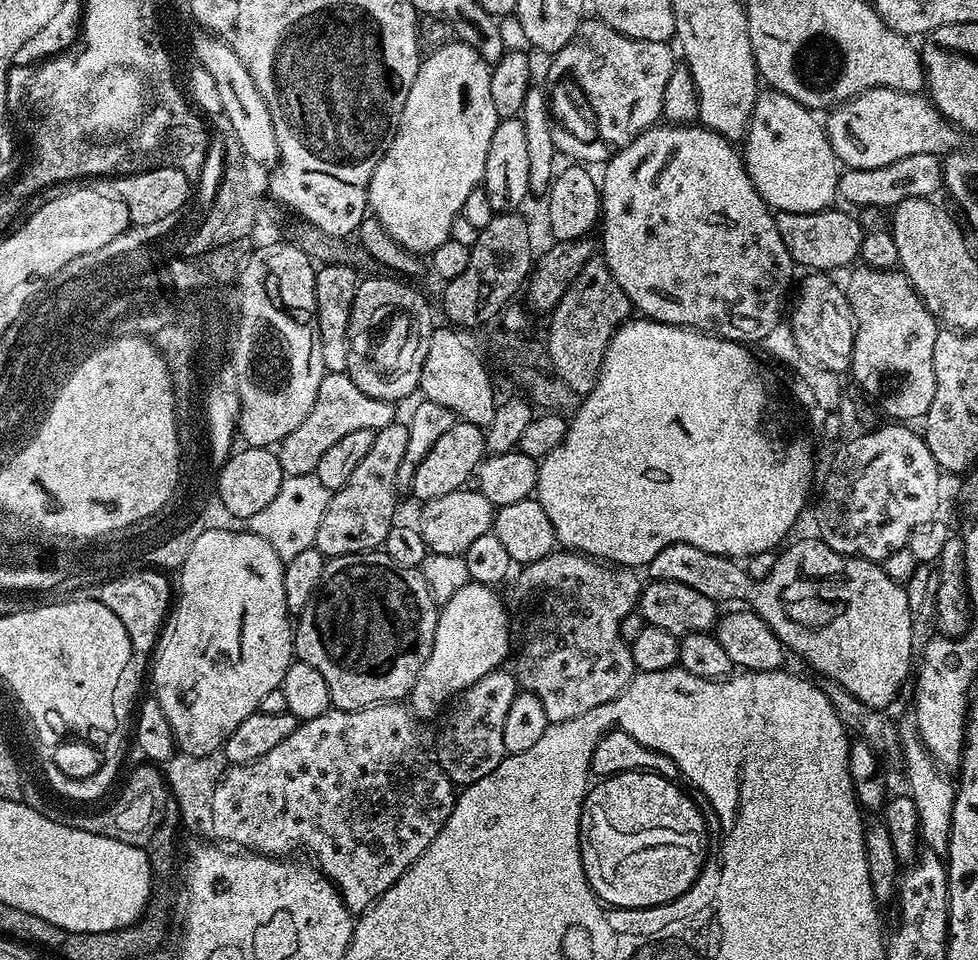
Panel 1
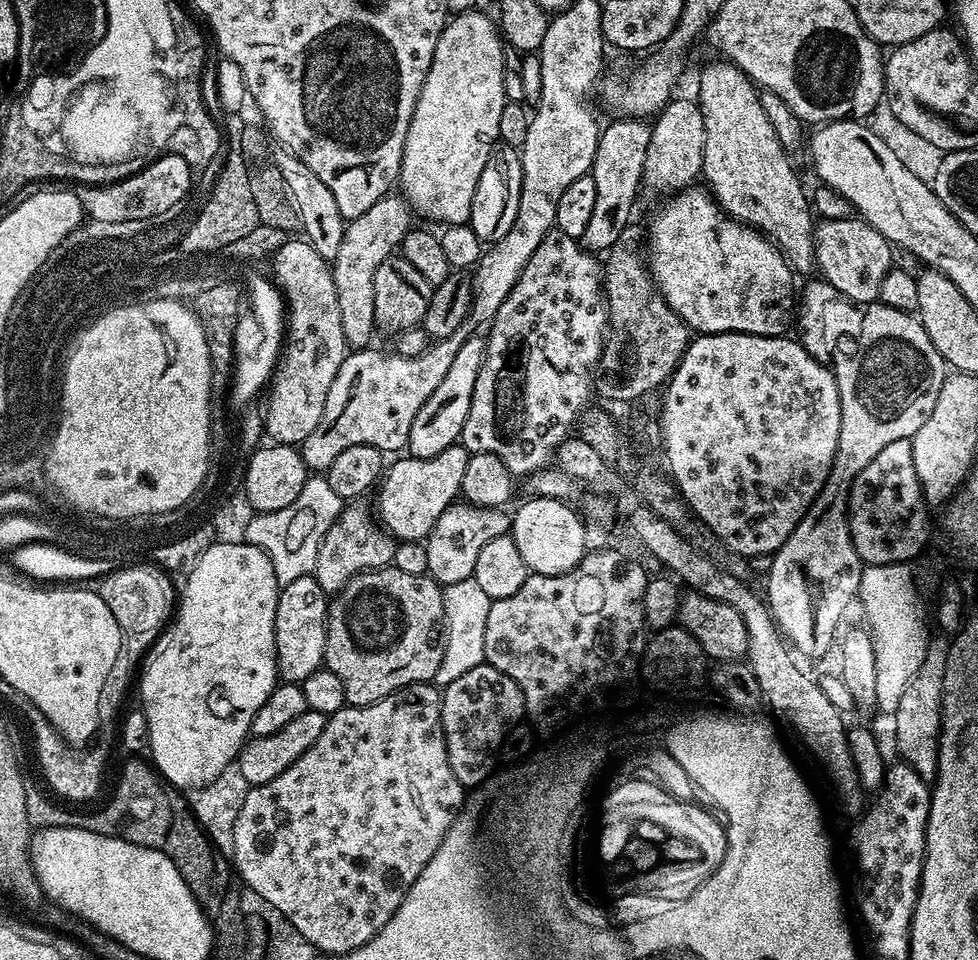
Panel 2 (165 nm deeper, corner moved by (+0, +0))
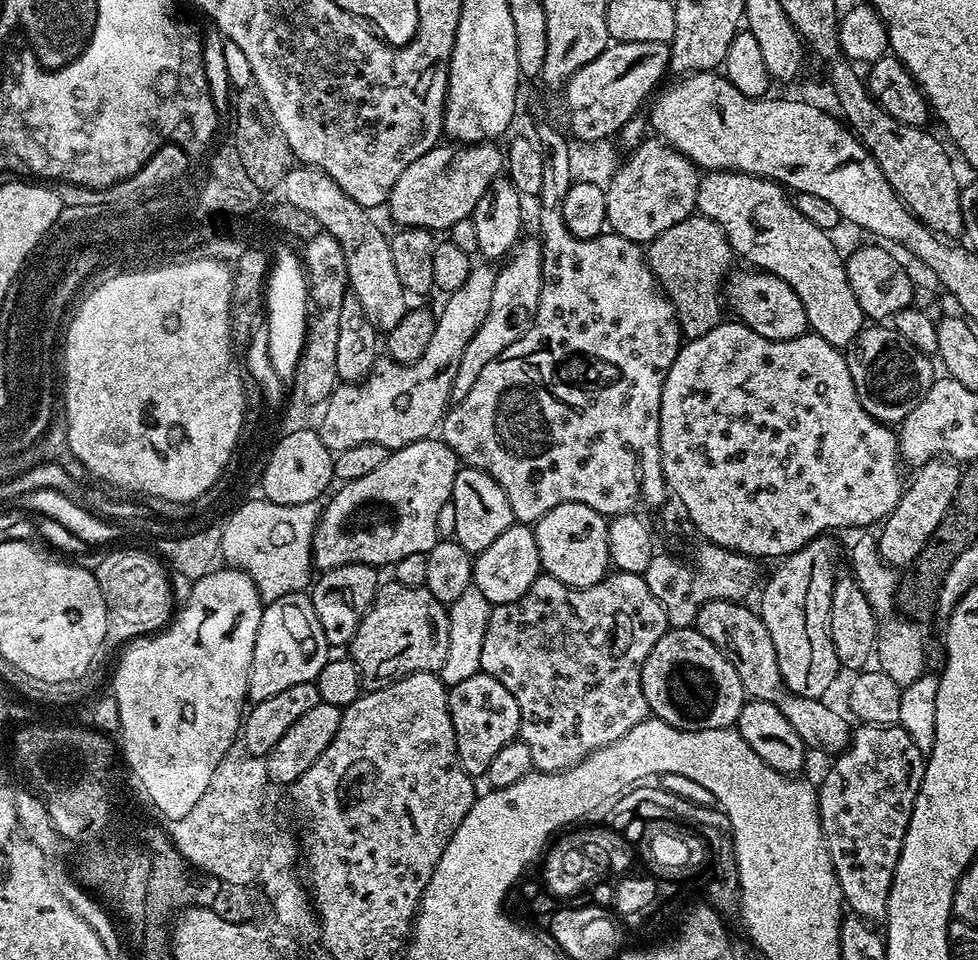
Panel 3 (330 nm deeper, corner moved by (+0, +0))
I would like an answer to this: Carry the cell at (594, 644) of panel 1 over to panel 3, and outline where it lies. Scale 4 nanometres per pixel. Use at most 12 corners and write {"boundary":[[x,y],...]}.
{"boundary":[[541,574],[493,607],[480,671],[535,771],[649,719],[668,629],[643,575]]}

